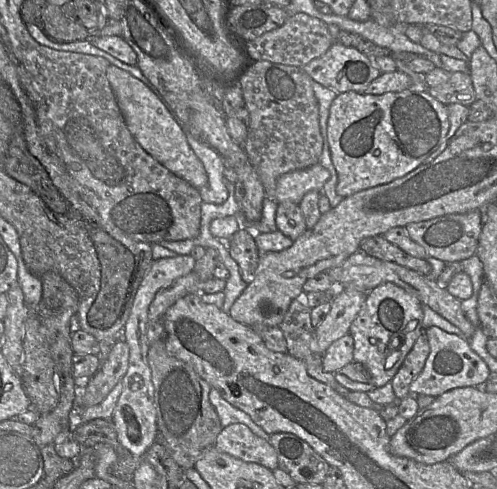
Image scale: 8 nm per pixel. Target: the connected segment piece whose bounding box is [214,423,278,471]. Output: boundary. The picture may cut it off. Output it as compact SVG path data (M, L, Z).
M234 423L218 434L214 447L245 462L260 464L271 471L278 468L278 457L269 441L255 435L245 424Z

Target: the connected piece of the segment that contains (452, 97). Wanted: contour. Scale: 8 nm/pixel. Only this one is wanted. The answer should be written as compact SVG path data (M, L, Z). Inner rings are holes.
M451 73L450 78L445 83L428 88L427 91L446 106L461 104L469 107L477 100L469 73Z

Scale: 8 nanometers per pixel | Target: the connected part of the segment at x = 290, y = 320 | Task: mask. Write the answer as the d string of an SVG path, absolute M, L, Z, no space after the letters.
M303 297L294 299L279 325L287 344L287 353L305 362L310 377L330 386L347 398L350 390L342 386L331 372L322 368L322 355L311 350L314 328L311 325L310 307Z

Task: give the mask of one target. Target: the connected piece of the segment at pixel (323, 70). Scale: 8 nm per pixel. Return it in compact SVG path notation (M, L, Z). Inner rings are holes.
M334 42L330 49L321 57L313 59L303 70L317 83L335 91L337 94L354 91L363 93L373 80L382 75L372 60L357 49Z

